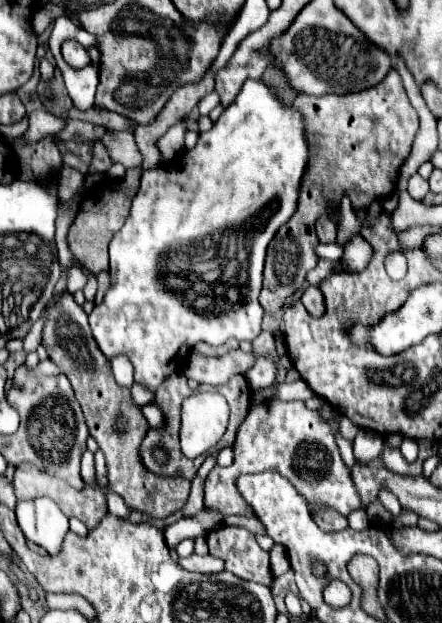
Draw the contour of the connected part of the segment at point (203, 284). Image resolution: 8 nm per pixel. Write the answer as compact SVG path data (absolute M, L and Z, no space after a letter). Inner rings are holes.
M247 79L245 81L245 85L243 85L243 89L241 89L241 93L237 95L237 99L223 111L223 115L219 117L219 121L213 125L213 129L211 131L207 131L207 133L201 133L199 135L199 143L197 143L197 147L195 149L191 149L191 151L185 151L183 153L183 157L181 157L181 163L167 163L167 165L163 165L163 167L155 167L155 169L147 169L147 171L143 171L143 177L141 177L141 187L139 187L139 193L135 195L135 199L133 199L133 205L131 205L131 215L129 215L129 219L127 219L127 223L123 225L123 229L113 237L113 241L109 243L109 255L111 255L111 289L107 291L107 295L103 297L103 301L99 303L99 305L95 305L95 309L91 311L91 315L89 315L89 325L91 325L91 331L93 331L93 337L95 337L95 341L99 343L99 349L103 351L103 355L107 357L107 359L111 359L111 357L115 357L115 355L127 355L129 357L129 361L133 363L133 367L135 367L135 381L137 383L143 383L143 385L147 385L151 391L155 391L161 383L163 383L163 379L167 377L167 375L171 375L171 373L175 373L175 371L179 371L181 369L181 363L183 363L183 359L185 359L185 355L191 351L191 347L195 345L195 343L199 343L199 341L205 341L205 343L209 343L209 345L213 345L213 347L219 347L219 345L223 345L227 339L237 339L237 341L253 341L259 333L261 333L261 319L263 319L263 309L261 309L261 305L259 305L259 291L261 291L261 277L263 277L263 261L265 261L265 251L267 251L267 245L271 243L271 239L275 237L275 233L279 231L279 227L283 225L283 223L287 223L289 219L291 219L291 215L297 211L297 199L299 199L299 185L301 185L301 179L303 179L303 173L305 173L305 167L307 167L307 161L309 161L309 147L307 147L307 139L305 139L305 125L303 125L303 115L299 113L299 111L295 111L295 107L291 107L291 105L285 105L281 99L279 99L279 95L277 95L277 91L273 89L273 87L269 87L269 85L265 85L263 81L253 81L253 79ZM241 227L245 227L247 231L243 233L241 231ZM177 283L183 283L183 287L181 287L181 291L183 291L183 295L185 295L185 299L189 301L189 303L193 303L193 297L195 295L207 295L207 299L209 299L209 305L213 303L213 299L215 299L215 311L221 311L221 315L219 317L209 317L209 319L205 319L205 317L197 317L197 313L193 311L193 309L189 309L189 307L185 307L185 299L183 299L183 295L179 295L177 292ZM247 293L247 303L237 303L237 301L241 301L243 299L243 295Z

